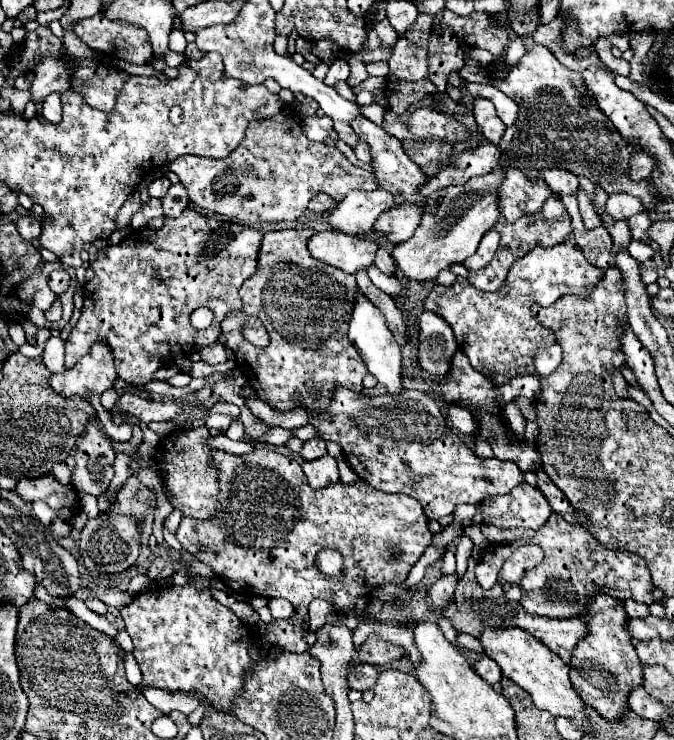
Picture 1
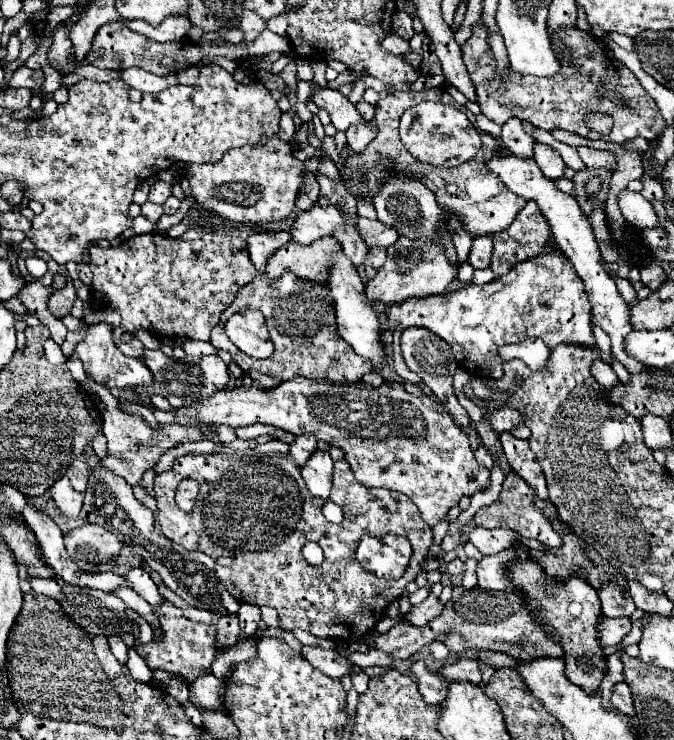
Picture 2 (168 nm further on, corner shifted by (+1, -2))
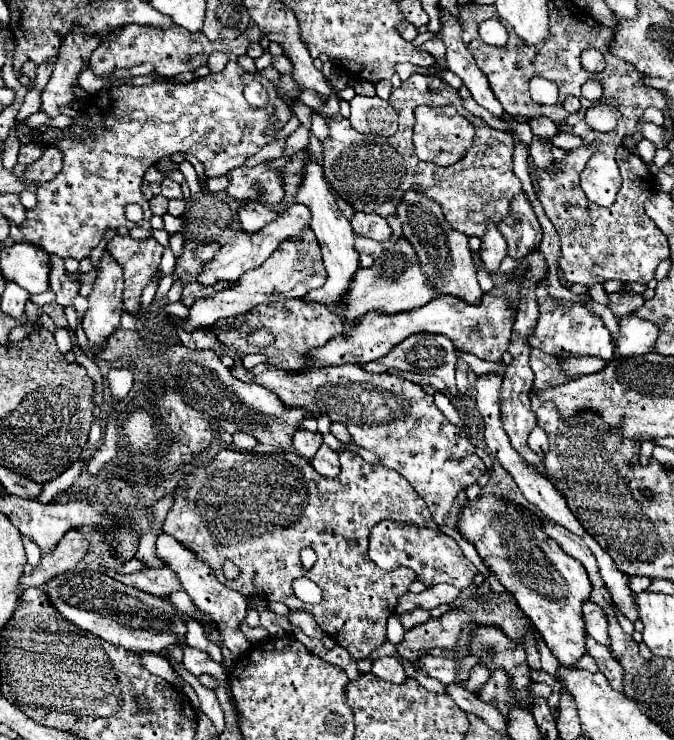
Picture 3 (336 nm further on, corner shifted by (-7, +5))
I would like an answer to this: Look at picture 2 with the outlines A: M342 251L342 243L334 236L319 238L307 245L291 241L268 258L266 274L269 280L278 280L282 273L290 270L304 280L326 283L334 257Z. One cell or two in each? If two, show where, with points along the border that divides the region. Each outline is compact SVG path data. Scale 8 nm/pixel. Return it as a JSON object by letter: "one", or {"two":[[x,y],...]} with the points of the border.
{"A":"one"}

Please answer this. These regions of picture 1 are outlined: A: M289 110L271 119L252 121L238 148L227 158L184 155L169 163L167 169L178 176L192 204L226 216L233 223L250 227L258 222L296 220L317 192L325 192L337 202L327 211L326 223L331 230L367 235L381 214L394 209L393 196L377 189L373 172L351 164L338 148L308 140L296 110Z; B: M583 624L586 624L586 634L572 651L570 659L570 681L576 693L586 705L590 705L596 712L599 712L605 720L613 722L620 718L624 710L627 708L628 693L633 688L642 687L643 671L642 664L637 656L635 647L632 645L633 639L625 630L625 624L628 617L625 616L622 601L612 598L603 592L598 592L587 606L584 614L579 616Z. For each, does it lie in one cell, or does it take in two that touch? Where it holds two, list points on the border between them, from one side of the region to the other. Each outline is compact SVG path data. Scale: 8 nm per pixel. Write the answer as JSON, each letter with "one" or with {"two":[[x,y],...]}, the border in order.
{"A":{"two":[[377,189],[351,190],[337,203]]},"B":"one"}

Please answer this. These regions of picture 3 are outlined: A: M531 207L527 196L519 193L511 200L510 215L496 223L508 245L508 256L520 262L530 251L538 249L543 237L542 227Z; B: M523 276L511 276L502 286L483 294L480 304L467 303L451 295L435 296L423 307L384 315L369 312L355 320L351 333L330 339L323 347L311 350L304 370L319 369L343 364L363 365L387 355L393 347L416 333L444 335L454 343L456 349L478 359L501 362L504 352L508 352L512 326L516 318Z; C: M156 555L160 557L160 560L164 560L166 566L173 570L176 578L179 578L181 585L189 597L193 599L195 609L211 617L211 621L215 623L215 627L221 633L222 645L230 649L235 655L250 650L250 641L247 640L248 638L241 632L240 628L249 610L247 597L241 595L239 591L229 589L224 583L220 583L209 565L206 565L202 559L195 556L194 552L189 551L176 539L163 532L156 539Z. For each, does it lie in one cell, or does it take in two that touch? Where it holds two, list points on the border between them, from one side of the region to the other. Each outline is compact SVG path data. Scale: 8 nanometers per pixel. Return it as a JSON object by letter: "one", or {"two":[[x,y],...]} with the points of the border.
{"A":"one","B":"one","C":"one"}

